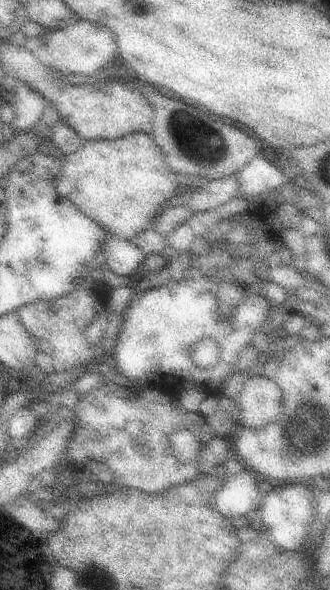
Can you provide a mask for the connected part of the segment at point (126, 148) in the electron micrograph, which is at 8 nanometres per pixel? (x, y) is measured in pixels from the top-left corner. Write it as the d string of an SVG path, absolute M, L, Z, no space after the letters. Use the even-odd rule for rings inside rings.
M132 132L116 140L88 140L80 150L62 160L62 172L56 178L56 192L68 198L84 216L96 222L110 236L120 236L132 240L148 228L154 228L154 220L178 196L178 178L172 174L164 162L164 152L156 140L144 132Z

